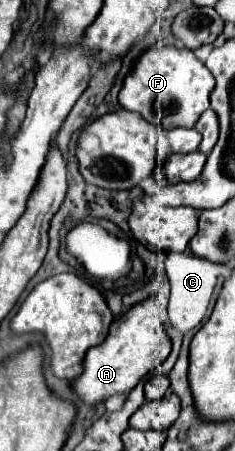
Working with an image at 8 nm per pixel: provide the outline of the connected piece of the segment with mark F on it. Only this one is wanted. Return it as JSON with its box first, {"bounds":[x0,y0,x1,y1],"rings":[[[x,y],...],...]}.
{"bounds":[119,45,213,131],"rings":[[[155,45],[139,57],[135,69],[125,77],[123,89],[119,91],[119,103],[165,131],[175,127],[191,129],[201,113],[209,109],[209,93],[213,87],[213,75],[191,49],[181,45]]]}

